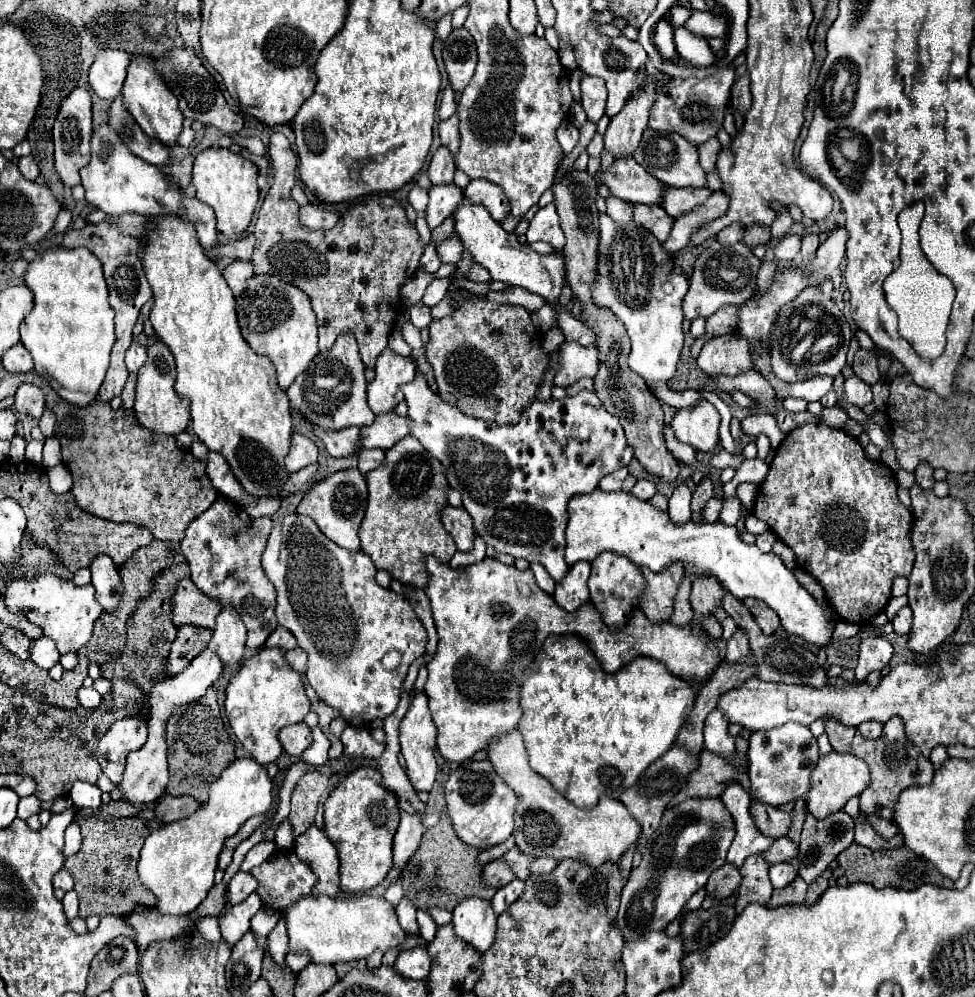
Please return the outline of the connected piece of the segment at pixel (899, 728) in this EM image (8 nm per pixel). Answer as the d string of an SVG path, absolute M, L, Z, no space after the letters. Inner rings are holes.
M826 718L826 734L830 738L830 744L836 752L854 752L856 756L864 758L866 764L870 766L870 784L866 786L866 790L860 794L860 810L864 814L878 814L886 820L892 820L894 816L894 802L898 798L898 794L912 786L912 784L930 784L932 776L934 776L934 768L932 762L922 756L922 752L918 752L918 748L914 748L914 744L910 744L906 732L904 732L904 722L900 718L890 718L884 724L884 736L880 736L878 740L866 740L862 736L858 736L856 728L844 726L834 718Z

